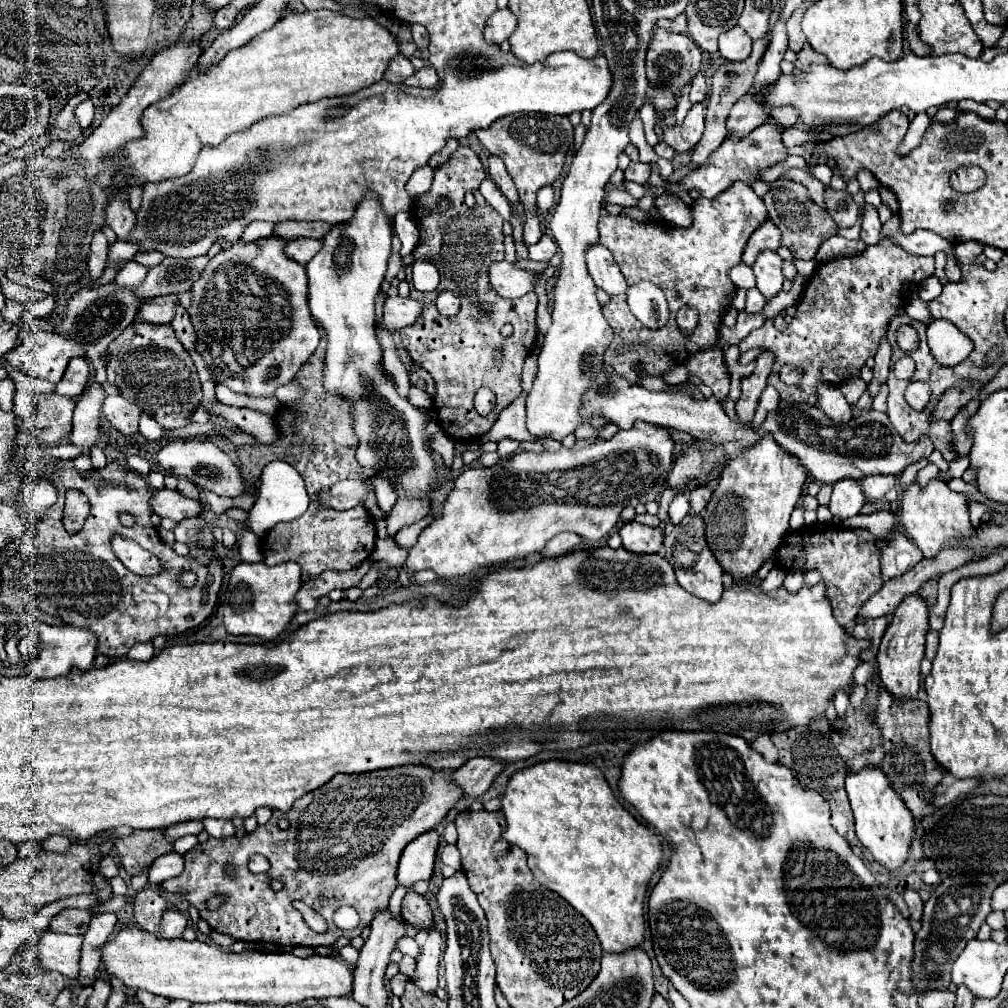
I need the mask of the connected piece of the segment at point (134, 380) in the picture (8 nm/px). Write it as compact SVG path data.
M133 322L117 340L109 344L109 358L107 358L107 382L121 388L121 396L133 398L143 412L147 412L151 418L155 418L163 428L183 428L189 424L191 412L201 402L201 382L197 376L197 368L189 356L189 352L181 346L181 342L175 338L175 332L169 324L155 326L155 324L143 324Z

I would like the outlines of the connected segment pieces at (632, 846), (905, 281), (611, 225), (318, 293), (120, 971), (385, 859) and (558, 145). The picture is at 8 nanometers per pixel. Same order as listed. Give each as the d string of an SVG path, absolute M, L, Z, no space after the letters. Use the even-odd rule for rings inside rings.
M547 760L547 762L537 762L529 768L523 768L519 772L515 772L509 782L507 788L501 796L501 810L505 814L507 826L503 830L503 840L507 840L509 844L515 844L519 848L523 848L529 856L529 868L533 872L533 876L537 878L539 884L543 884L545 888L557 892L561 898L565 898L577 912L581 912L587 922L593 926L593 930L597 932L597 938L603 946L605 952L619 952L619 950L627 950L631 946L639 946L643 942L643 932L645 932L645 920L643 920L643 900L645 900L645 890L647 884L653 876L653 872L657 870L657 866L663 860L663 852L661 852L661 842L655 836L653 830L649 830L647 826L639 824L623 806L621 802L613 796L603 772L595 766L595 764L577 764L577 762L565 762L565 760Z
M881 240L875 246L867 246L857 256L833 258L833 260L821 264L817 268L817 272L813 272L813 276L805 284L803 296L801 296L799 304L797 304L797 314L795 314L795 318L791 320L791 324L789 324L789 328L785 332L779 332L773 326L773 320L767 320L767 324L763 324L763 328L757 328L747 338L743 338L739 342L739 348L741 348L741 352L747 352L749 348L769 348L769 350L773 350L777 360L775 360L775 368L773 368L773 372L769 376L769 384L773 384L779 390L783 400L815 404L815 384L819 384L819 380L829 382L829 384L839 384L839 382L843 382L847 378L859 376L861 366L865 366L867 358L875 356L875 352L879 348L879 342L887 332L889 320L899 310L903 310L905 304L909 302L907 286L921 284L933 272L935 272L933 256L909 254L901 246L893 244L891 240ZM785 364L805 370L803 380L799 384L787 386L787 384L781 382L779 368L783 368Z
M733 184L727 192L719 194L715 200L707 200L707 198L699 198L695 200L693 206L693 224L689 228L677 228L677 226L669 226L663 224L661 220L645 220L645 222L637 222L631 220L629 216L605 216L599 220L599 242L603 246L607 246L615 258L615 262L621 268L621 274L625 276L627 284L637 284L641 280L649 280L653 284L657 284L667 300L669 300L669 322L663 328L645 328L629 310L625 294L619 296L611 296L611 300L603 306L603 316L609 322L609 326L613 328L613 342L603 355L603 360L607 368L611 368L617 376L629 380L631 384L639 384L639 374L649 374L649 376L665 376L667 372L671 372L675 366L685 364L691 356L695 356L697 352L705 350L705 348L715 348L719 342L719 326L721 326L721 316L727 310L727 306L731 306L735 294L737 294L737 286L731 282L729 278L729 270L737 264L741 264L741 256L745 250L745 244L751 236L751 232L767 218L767 210L763 200L747 186L747 184ZM681 306L691 306L699 312L699 320L697 326L693 328L691 334L685 334L675 320L675 314Z
M367 196L363 200L363 204L359 204L359 208L355 210L355 216L353 220L349 220L347 224L337 224L325 238L323 238L323 250L317 252L317 256L313 256L313 260L305 266L307 268L307 276L309 276L309 310L313 314L313 318L323 326L325 330L325 338L327 338L327 354L325 354L325 364L323 364L323 388L329 392L329 394L341 394L345 400L351 402L351 420L353 420L353 430L355 430L355 436L359 438L359 446L357 446L357 462L363 466L363 468L373 468L377 470L375 476L379 478L389 478L393 482L395 488L403 488L403 492L407 496L427 496L435 486L439 486L441 478L439 478L439 466L437 462L433 460L431 456L431 436L425 432L427 424L431 422L431 414L429 410L421 410L421 408L415 408L407 398L399 396L397 394L397 386L391 378L387 378L387 374L383 372L383 352L381 352L381 344L377 340L377 334L375 334L375 298L377 294L381 292L381 284L385 280L385 270L387 270L387 260L391 256L391 228L387 228L387 220L383 216L383 210L379 208L379 198L377 196Z
M137 924L123 926L113 940L99 946L101 954L101 976L103 978L117 978L129 990L147 990L157 996L165 996L171 1000L183 998L189 1002L241 1002L251 1006L287 1006L299 1004L307 998L331 998L331 996L351 996L353 992L353 968L339 956L307 956L299 958L293 952L257 952L257 950L243 950L243 952L225 952L217 946L209 946L201 940L187 942L183 938L163 940L153 936L147 930L141 930Z
M399 766L389 770L375 770L365 774L337 774L321 788L307 792L299 800L295 800L293 808L289 812L273 812L267 824L257 826L255 832L243 836L243 838L209 838L205 844L197 844L191 852L185 854L185 870L163 882L163 888L167 892L185 890L187 900L191 906L195 906L205 922L217 932L229 934L231 938L245 940L245 942L271 942L279 946L327 946L333 944L339 936L355 938L361 934L365 924L371 924L373 916L377 912L387 910L389 896L397 888L395 884L395 868L399 862L399 856L403 848L417 836L425 834L427 830L433 830L449 812L449 808L461 798L461 788L455 786L449 772L431 772L431 768L423 766ZM287 818L289 828L279 830L277 820ZM255 852L263 852L263 856L271 862L271 870L265 874L253 874L247 870L247 862ZM233 864L237 868L237 874L233 878L225 876L225 866ZM279 878L283 880L283 890L275 892L271 890L271 880ZM223 894L227 896L225 904L217 912L209 912L205 908L205 900ZM319 894L325 894L327 900L317 900ZM293 900L301 900L307 906L311 906L315 912L319 912L327 922L327 932L319 934L313 932L299 910L291 906ZM341 906L353 906L359 916L361 924L355 930L339 930L333 922L333 912Z
M511 114L499 118L491 128L475 132L481 144L491 152L503 158L509 176L513 178L519 200L525 208L525 228L523 228L523 244L531 246L541 238L541 222L537 218L535 196L543 186L551 186L563 170L565 158L575 144L573 126L567 116L551 116L551 114Z

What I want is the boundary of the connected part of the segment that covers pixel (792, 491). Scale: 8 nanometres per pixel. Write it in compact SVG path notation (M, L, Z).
M763 436L757 444L729 460L705 508L705 536L709 548L723 568L733 572L735 580L757 572L773 550L777 550L789 530L789 516L801 496L805 478L805 466L785 452L773 436Z

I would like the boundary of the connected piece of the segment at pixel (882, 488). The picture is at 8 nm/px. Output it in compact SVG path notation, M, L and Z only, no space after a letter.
M867 476L861 482L861 490L869 502L881 500L897 484L895 476Z

